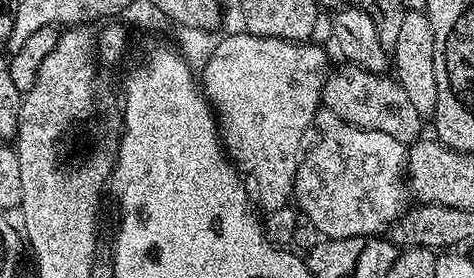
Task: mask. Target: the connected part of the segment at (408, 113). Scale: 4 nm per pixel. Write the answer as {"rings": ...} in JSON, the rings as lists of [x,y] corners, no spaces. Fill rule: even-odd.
{"rings":[[[342,64],[339,70],[331,69],[327,73],[326,83],[322,86],[321,105],[356,128],[384,132],[403,144],[419,141],[423,133],[424,116],[416,112],[412,100],[408,100],[408,95],[404,93],[404,88],[400,88],[397,80],[386,74],[373,74],[359,66]]]}

